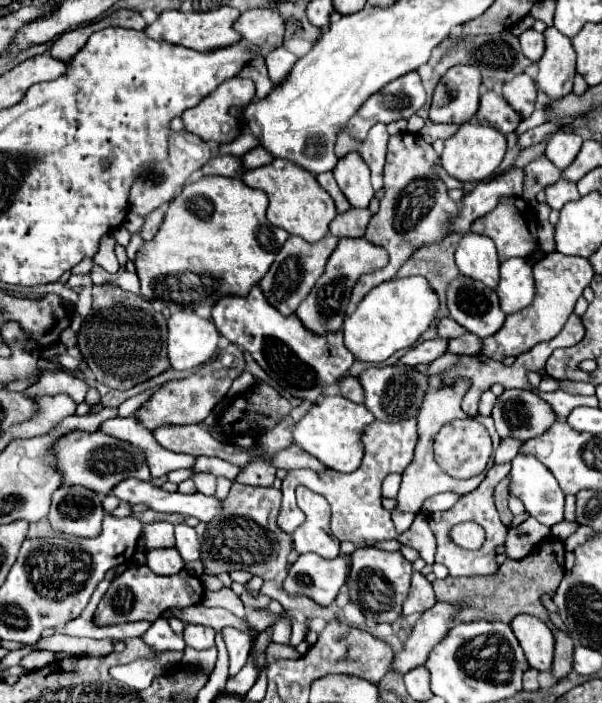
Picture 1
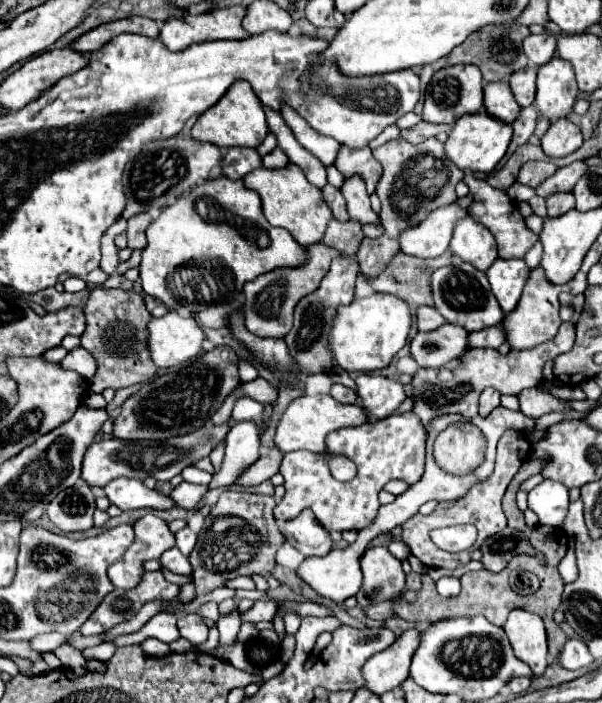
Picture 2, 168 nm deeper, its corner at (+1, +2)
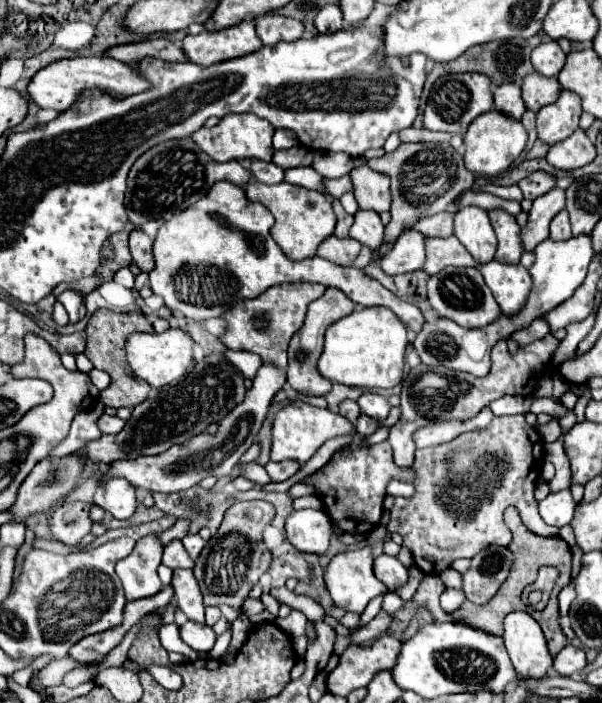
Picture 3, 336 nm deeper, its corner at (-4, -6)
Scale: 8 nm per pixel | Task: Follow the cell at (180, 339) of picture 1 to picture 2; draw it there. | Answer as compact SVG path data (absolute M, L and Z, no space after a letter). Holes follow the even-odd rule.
M169 311L167 315L153 319L149 323L149 349L151 359L157 367L175 367L193 357L201 355L201 345L205 341L205 333L193 317L183 317L177 311Z

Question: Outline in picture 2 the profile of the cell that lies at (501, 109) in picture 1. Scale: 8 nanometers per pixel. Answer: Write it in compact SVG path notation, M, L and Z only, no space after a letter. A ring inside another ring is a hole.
M507 81L487 83L483 93L485 93L485 99L483 99L485 101L485 111L491 117L495 117L503 123L509 123L509 125L519 117L521 107L517 105Z

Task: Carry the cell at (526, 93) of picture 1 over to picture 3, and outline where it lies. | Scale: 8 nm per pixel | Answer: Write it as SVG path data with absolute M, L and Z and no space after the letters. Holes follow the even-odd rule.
M532 73L524 77L522 83L522 99L528 109L540 111L542 107L554 103L560 95L562 87L558 85L556 77L544 77L540 73Z

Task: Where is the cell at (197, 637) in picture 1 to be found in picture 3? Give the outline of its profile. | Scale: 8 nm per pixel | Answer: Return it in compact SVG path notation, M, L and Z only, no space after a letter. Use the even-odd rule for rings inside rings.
M186 621L180 627L180 635L182 635L184 643L198 653L210 653L214 647L214 641L216 641L216 633L212 627L204 625L204 623L194 623L194 621Z

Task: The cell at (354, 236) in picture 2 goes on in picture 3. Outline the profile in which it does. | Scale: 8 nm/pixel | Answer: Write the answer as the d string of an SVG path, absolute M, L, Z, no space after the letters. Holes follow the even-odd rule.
M330 235L326 241L322 241L322 245L318 247L318 257L324 257L336 265L352 265L352 261L358 257L362 245L350 237L346 239L338 239L334 235Z

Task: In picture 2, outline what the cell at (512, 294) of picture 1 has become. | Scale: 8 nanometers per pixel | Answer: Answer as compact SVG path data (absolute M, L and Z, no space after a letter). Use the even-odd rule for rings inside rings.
M497 257L495 263L487 271L487 279L491 283L493 295L497 297L501 309L511 313L519 303L523 293L525 281L529 277L529 267L523 259L501 259Z

